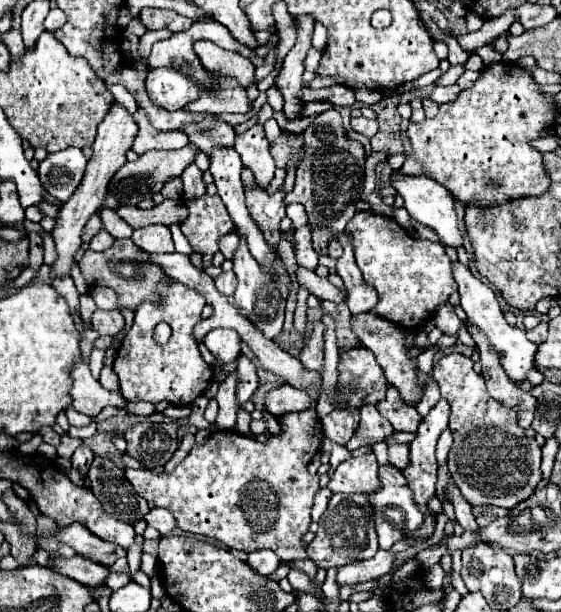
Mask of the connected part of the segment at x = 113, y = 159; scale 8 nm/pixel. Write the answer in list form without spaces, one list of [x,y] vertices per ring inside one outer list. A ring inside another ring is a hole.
[[[113,101],[109,113],[105,115],[105,119],[101,121],[101,125],[97,129],[97,137],[93,141],[93,157],[89,159],[85,179],[81,181],[81,187],[77,187],[77,191],[69,197],[69,201],[61,205],[59,217],[55,219],[55,229],[51,231],[51,235],[55,239],[55,249],[57,249],[57,259],[51,265],[51,273],[57,279],[63,279],[63,277],[71,275],[71,269],[75,265],[73,257],[75,257],[77,249],[81,247],[81,231],[83,231],[85,223],[89,221],[89,217],[101,207],[109,179],[125,165],[125,161],[127,161],[125,153],[131,149],[137,131],[139,129],[137,129],[137,123],[135,123],[133,115],[119,101]]]

